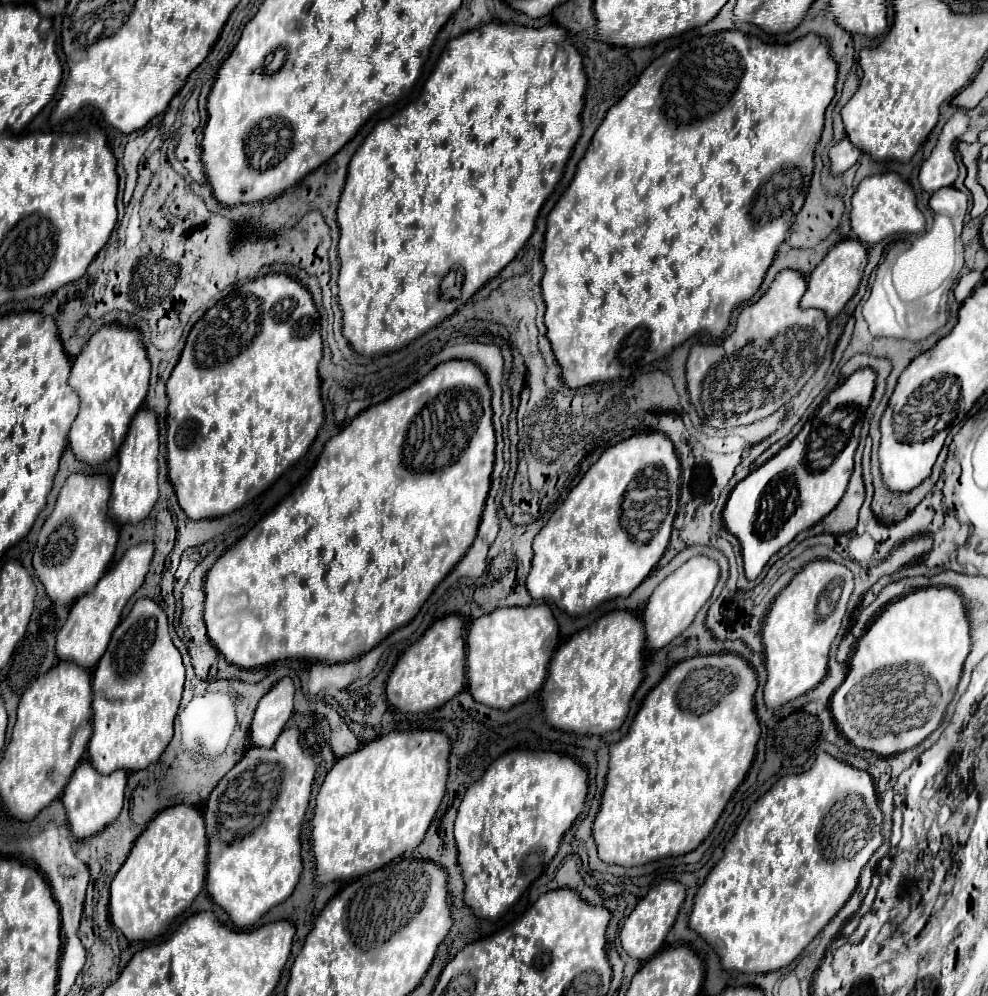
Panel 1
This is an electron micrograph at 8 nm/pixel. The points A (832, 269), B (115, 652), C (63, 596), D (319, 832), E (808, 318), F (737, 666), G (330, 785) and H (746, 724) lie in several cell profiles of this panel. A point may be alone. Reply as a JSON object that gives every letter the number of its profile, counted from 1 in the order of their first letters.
{"A":1,"B":2,"C":3,"D":4,"E":5,"F":6,"G":4,"H":6}

